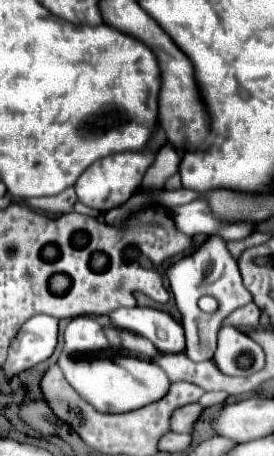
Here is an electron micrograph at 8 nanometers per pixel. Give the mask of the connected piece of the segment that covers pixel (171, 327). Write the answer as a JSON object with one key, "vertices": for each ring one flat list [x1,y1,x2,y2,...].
{"vertices":[[121,307,109,313,113,325,147,337,161,353,181,353,186,348,183,325,169,313,153,307]]}

